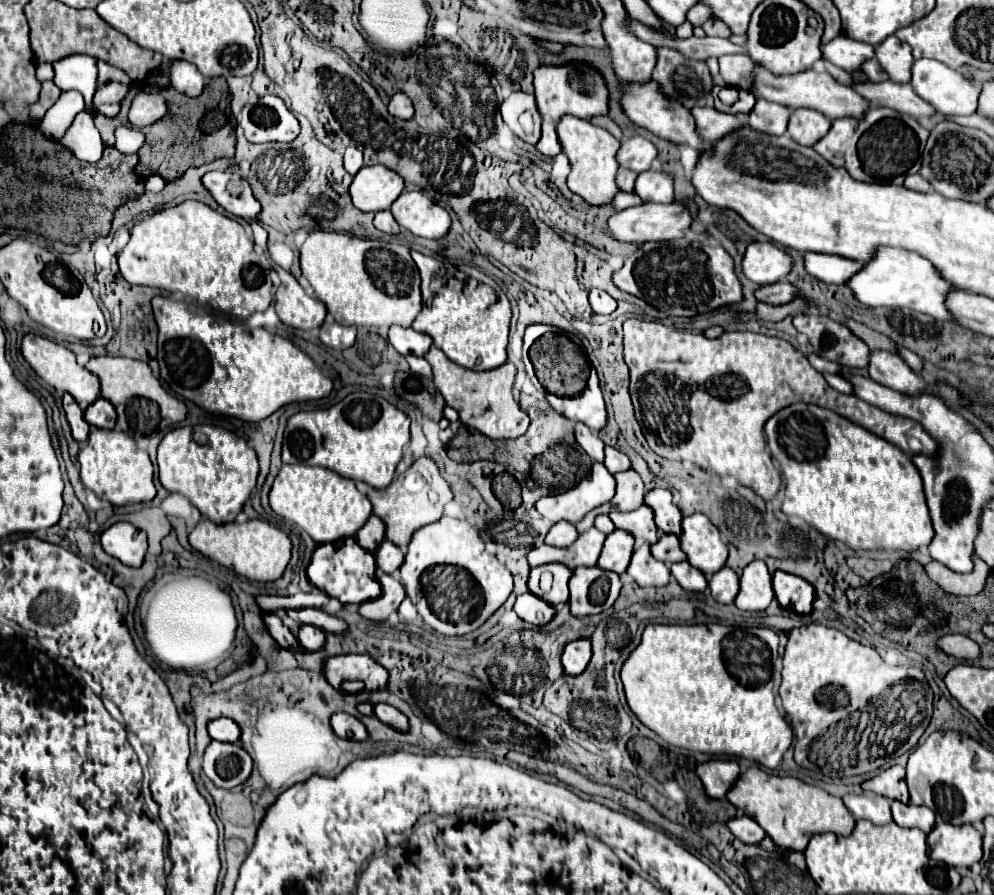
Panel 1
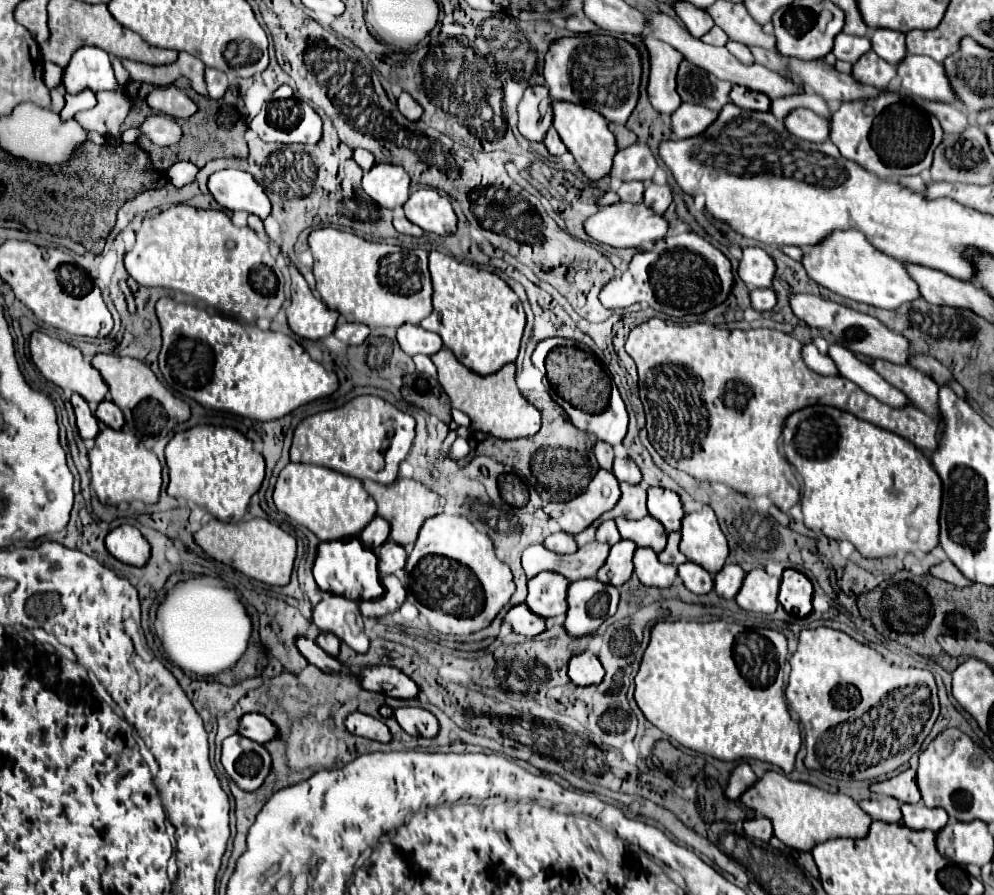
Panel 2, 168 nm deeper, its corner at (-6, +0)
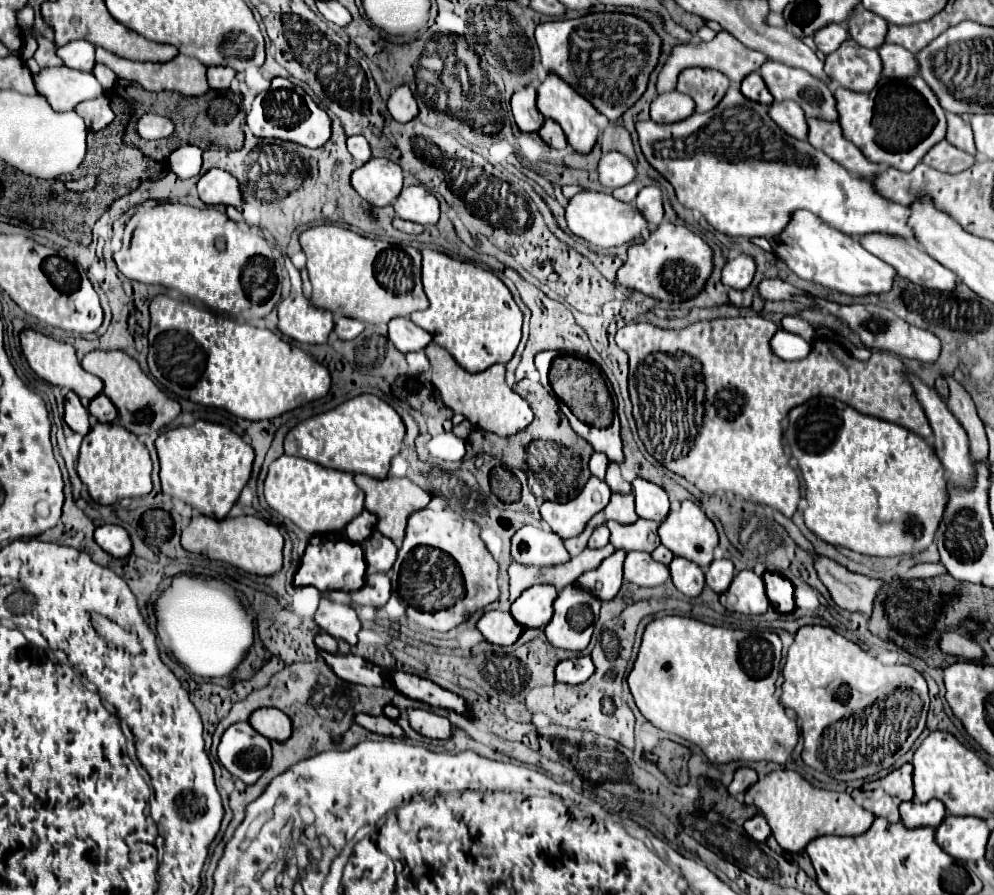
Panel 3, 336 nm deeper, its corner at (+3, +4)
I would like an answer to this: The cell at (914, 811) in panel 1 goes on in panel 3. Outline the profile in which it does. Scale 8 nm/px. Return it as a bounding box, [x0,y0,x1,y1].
[900,799,946,827]

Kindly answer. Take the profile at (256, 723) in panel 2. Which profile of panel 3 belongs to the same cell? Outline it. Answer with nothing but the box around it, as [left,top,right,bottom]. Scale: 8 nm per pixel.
[248,709,292,741]

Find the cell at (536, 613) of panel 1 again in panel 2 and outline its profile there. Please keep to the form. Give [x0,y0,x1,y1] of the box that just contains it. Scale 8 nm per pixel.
[505,605,545,637]

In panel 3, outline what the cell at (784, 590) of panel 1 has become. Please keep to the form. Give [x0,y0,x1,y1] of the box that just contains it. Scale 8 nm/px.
[764,573,794,613]

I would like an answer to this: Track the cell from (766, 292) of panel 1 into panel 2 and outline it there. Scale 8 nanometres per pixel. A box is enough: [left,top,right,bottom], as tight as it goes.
[751,289,777,311]

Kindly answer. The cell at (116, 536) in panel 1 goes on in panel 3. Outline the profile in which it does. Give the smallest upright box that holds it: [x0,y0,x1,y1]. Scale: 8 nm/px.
[94,525,132,557]

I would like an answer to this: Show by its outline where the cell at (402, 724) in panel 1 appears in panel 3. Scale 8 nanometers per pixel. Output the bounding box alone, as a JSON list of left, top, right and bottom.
[406,709,452,739]

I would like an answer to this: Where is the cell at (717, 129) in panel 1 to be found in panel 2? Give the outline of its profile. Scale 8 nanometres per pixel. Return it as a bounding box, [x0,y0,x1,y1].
[671,103,717,139]

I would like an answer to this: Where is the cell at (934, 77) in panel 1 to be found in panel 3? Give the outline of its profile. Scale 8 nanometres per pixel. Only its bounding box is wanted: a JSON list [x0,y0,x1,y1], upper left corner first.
[878,43,918,79]

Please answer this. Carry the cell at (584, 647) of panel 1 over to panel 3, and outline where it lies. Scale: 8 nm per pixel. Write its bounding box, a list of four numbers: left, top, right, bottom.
[556,655,594,685]

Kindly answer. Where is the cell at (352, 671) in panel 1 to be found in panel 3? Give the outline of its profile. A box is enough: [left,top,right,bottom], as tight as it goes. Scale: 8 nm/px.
[390,671,468,715]

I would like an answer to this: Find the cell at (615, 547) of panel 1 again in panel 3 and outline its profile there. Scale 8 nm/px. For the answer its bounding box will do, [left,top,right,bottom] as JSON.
[578,551,624,601]

